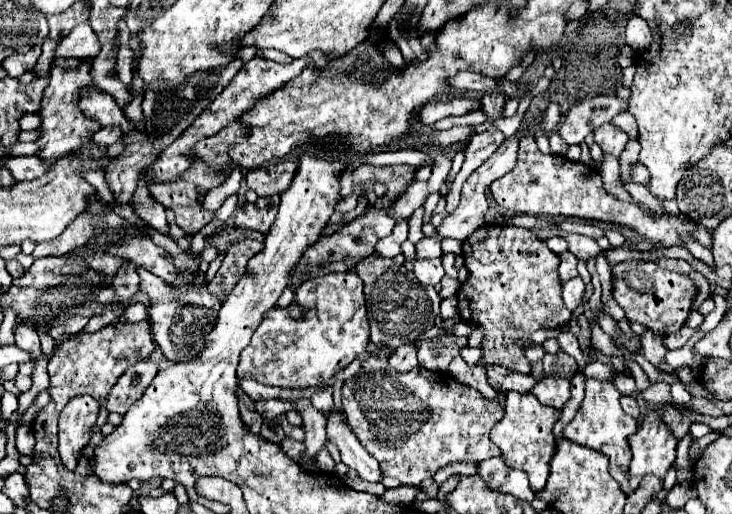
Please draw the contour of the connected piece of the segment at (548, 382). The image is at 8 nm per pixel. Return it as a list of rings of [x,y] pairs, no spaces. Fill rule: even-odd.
[[[544,377],[534,385],[532,393],[538,397],[540,403],[546,403],[554,409],[562,409],[564,403],[570,399],[570,379]]]

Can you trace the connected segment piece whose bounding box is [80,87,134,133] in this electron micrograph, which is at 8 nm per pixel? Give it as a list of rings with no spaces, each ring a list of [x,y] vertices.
[[[94,87],[84,89],[82,99],[80,99],[80,109],[84,111],[84,115],[98,121],[100,125],[120,125],[124,133],[134,129],[134,125],[126,121],[124,113],[116,105],[116,101],[108,93],[98,91]]]

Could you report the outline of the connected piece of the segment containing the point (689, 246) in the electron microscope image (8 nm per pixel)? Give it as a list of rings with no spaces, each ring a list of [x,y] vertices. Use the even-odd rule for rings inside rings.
[[[689,239],[682,241],[682,247],[686,248],[696,259],[703,261],[709,267],[716,268],[711,250],[704,248],[697,241]]]

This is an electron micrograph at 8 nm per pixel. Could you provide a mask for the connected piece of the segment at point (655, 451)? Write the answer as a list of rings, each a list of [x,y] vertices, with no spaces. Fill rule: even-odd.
[[[648,409],[638,431],[628,437],[632,449],[630,477],[644,477],[646,473],[664,479],[668,467],[676,461],[678,439],[660,417],[660,409]]]

